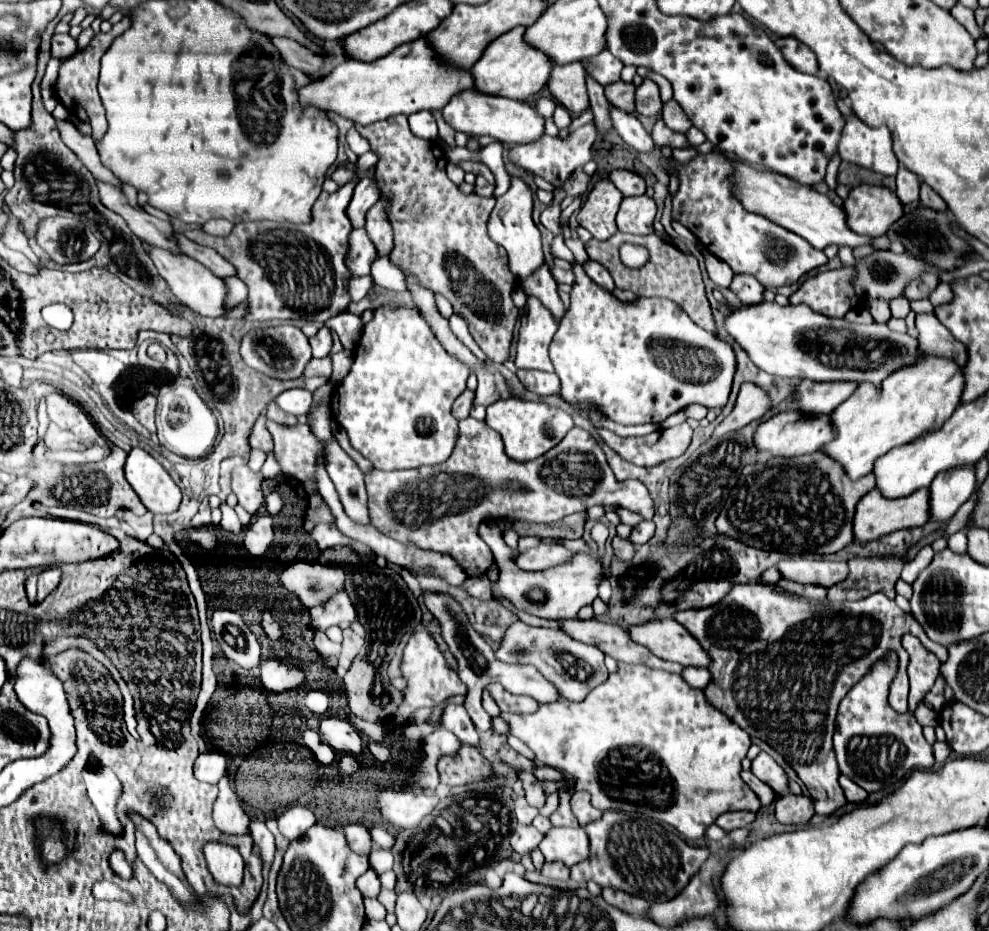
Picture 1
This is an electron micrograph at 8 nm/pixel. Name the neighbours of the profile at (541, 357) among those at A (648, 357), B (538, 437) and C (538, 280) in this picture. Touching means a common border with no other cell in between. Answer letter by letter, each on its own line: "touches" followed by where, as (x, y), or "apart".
A: touches (549, 347)
B: apart
C: touches (545, 306)

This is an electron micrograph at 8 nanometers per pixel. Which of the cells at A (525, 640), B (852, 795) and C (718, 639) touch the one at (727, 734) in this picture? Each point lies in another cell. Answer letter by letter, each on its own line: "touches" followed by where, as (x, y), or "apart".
A: touches (587, 693)
B: apart
C: touches (724, 714)

